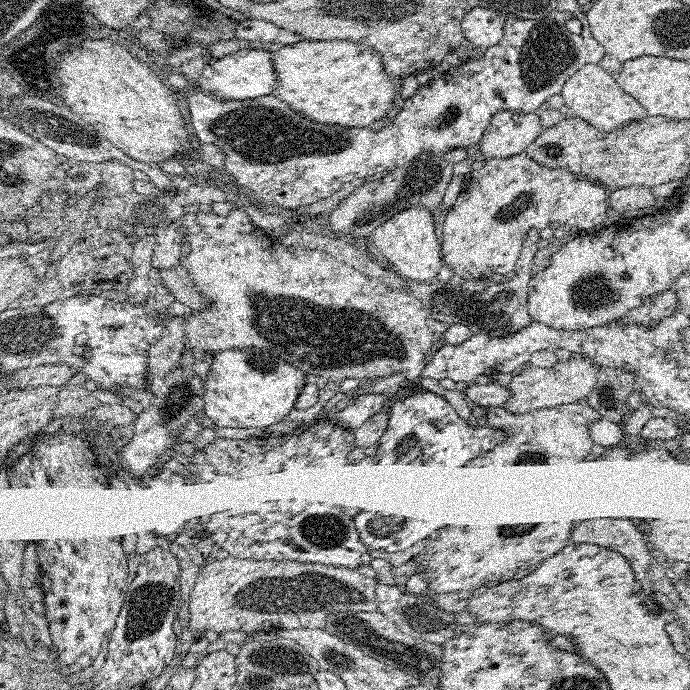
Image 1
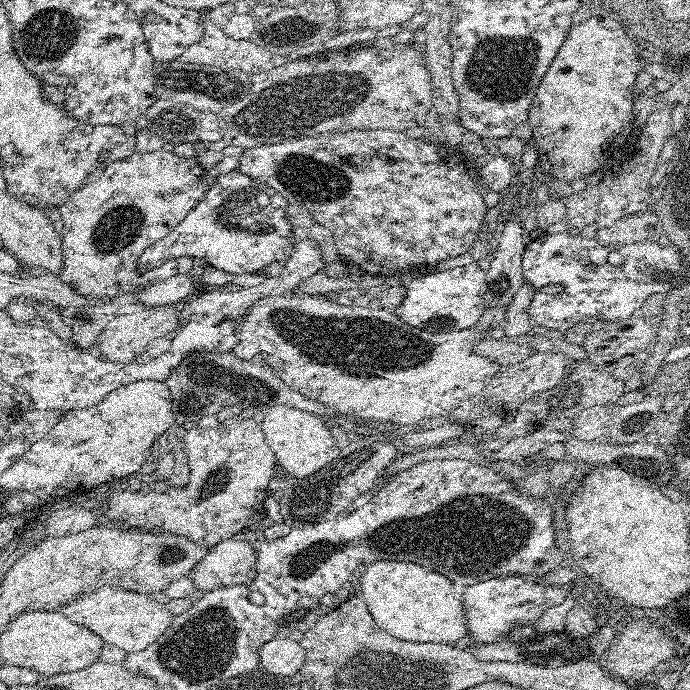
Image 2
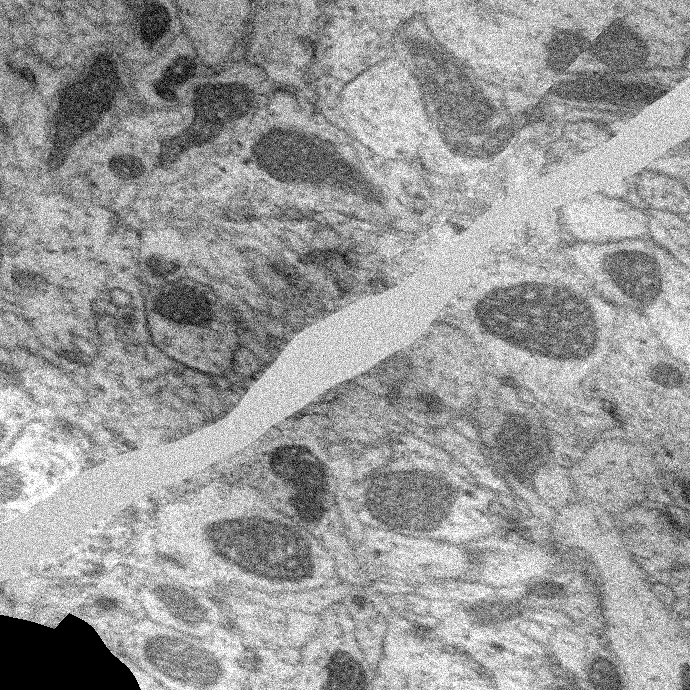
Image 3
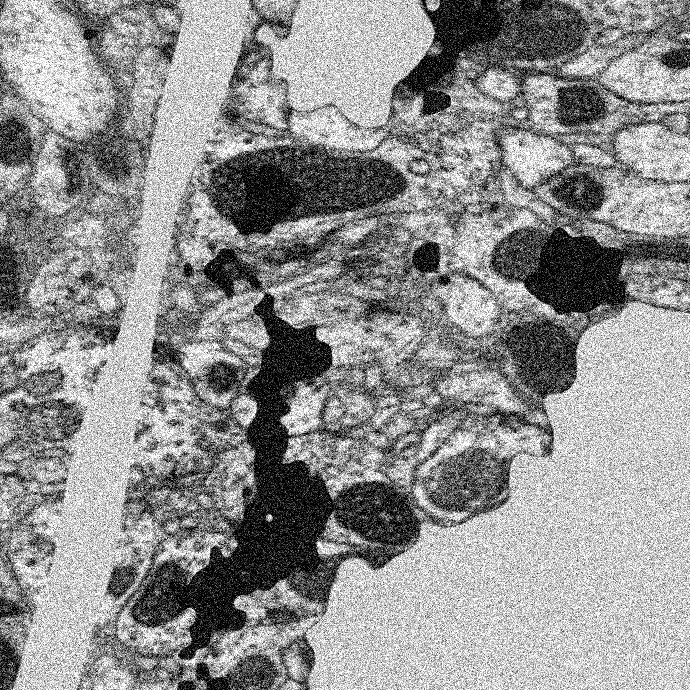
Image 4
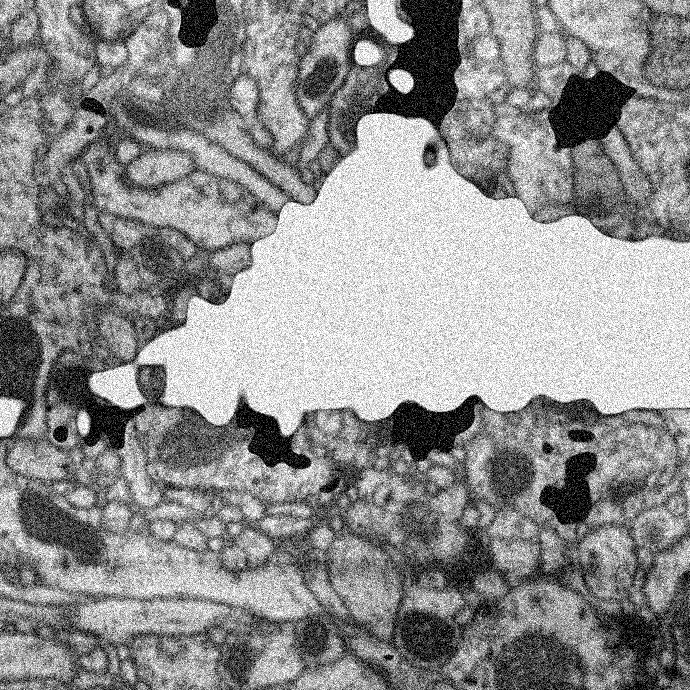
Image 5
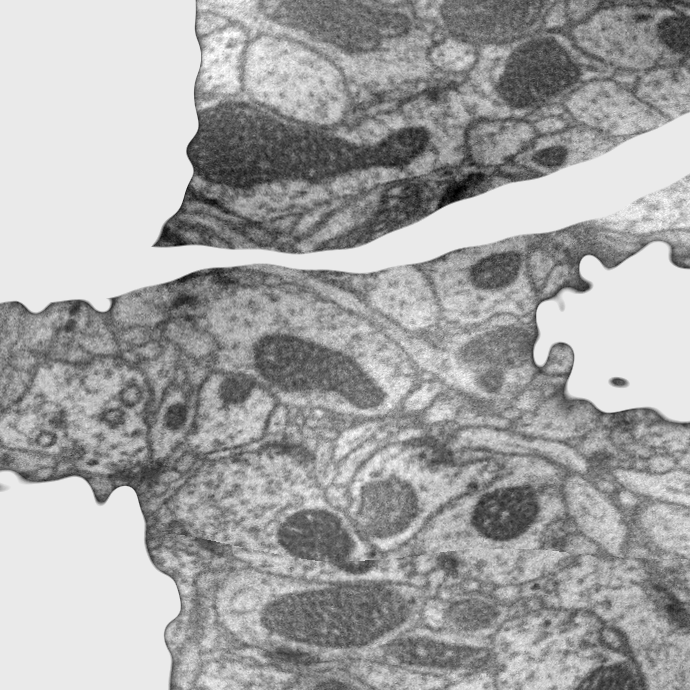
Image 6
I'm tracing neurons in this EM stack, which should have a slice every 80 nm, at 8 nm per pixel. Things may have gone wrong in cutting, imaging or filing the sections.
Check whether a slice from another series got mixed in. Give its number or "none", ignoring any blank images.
5

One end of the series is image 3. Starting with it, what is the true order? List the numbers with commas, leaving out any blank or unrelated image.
3, 4, 6, 2, 1

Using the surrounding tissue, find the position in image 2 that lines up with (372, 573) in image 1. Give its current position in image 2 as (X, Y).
(236, 150)

